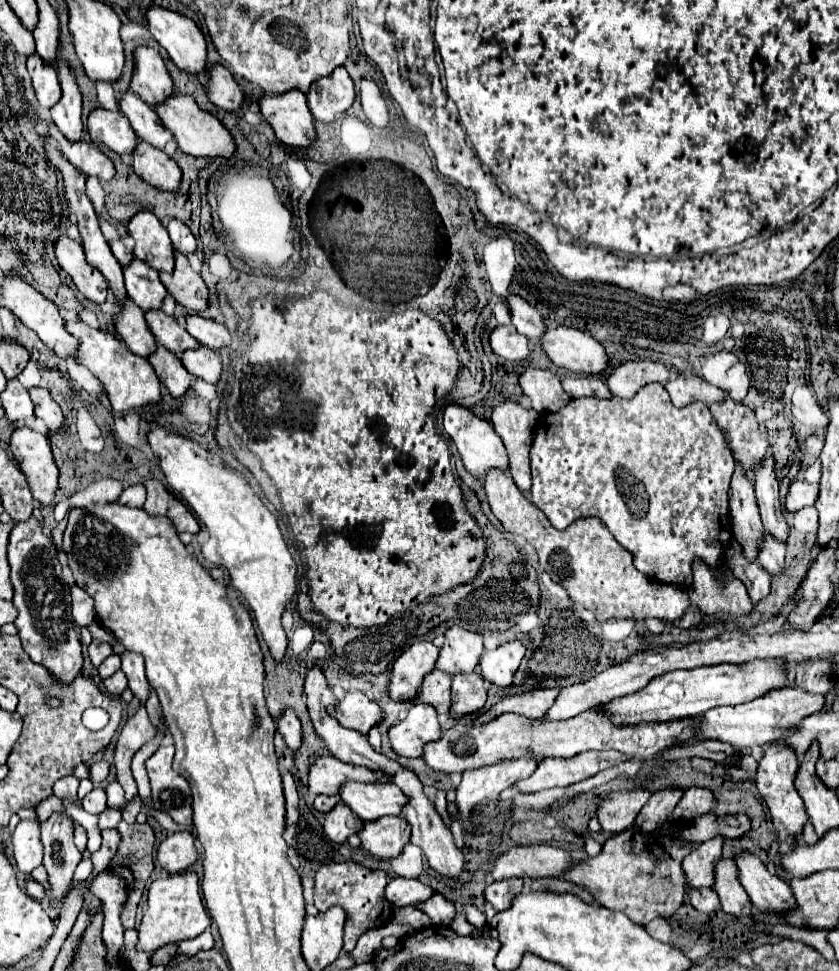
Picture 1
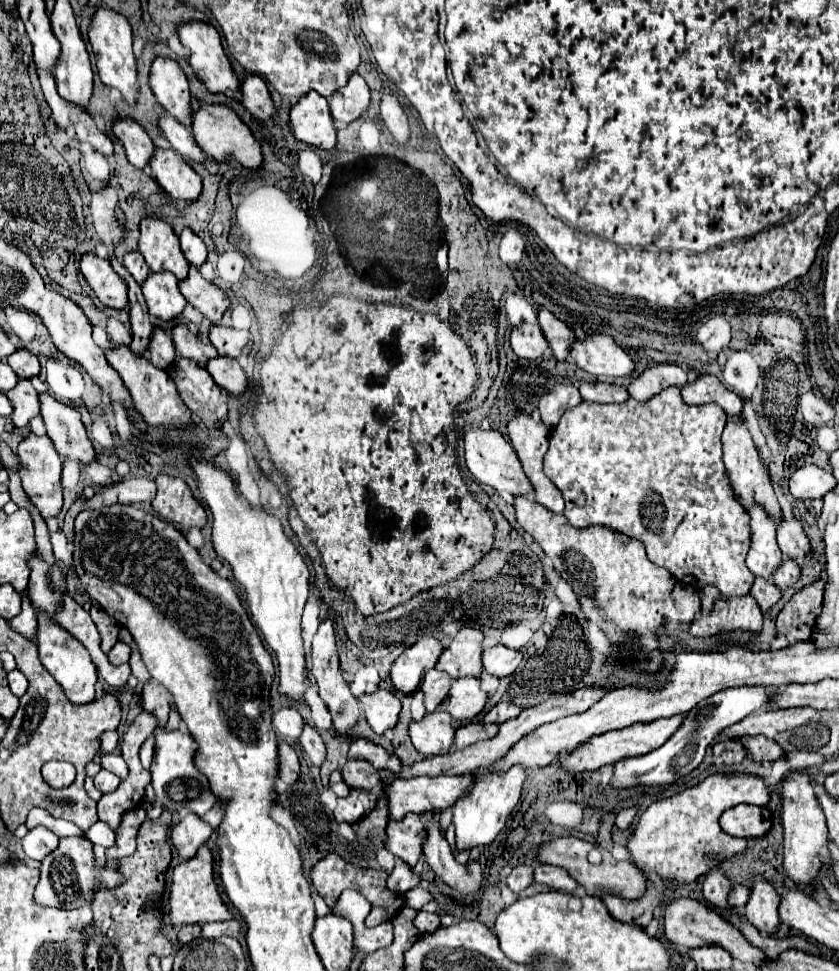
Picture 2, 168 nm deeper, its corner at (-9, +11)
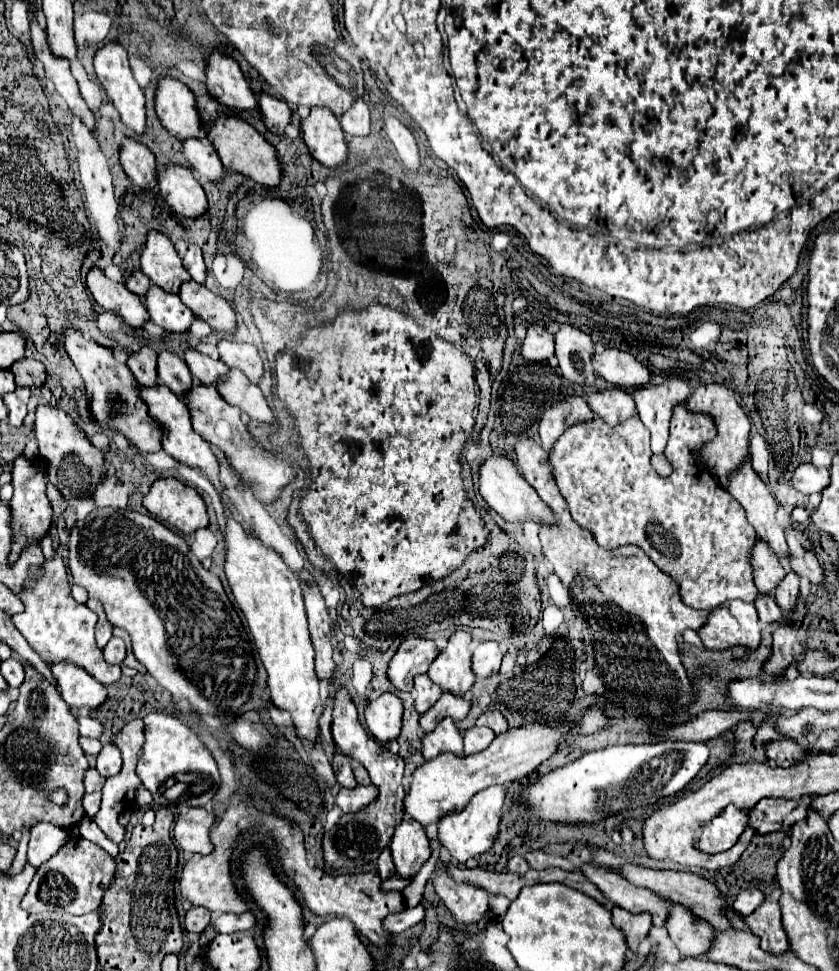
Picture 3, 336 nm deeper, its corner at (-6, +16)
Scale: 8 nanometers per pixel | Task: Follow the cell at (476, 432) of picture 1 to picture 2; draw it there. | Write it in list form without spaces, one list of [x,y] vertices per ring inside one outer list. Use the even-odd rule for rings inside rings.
[[[466,421],[464,427],[464,443],[466,443],[466,467],[472,473],[472,477],[478,483],[494,487],[500,495],[504,497],[514,497],[514,495],[528,495],[532,493],[532,485],[526,479],[522,465],[518,461],[518,455],[514,453],[512,445],[508,439],[496,431],[496,429],[482,429],[482,427],[472,427],[470,421]]]

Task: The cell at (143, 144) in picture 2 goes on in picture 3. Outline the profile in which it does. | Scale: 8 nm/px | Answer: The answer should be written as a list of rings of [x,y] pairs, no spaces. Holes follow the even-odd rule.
[[[125,138],[121,148],[121,166],[133,186],[141,190],[153,190],[157,186],[157,170],[155,156],[141,142],[133,138]]]

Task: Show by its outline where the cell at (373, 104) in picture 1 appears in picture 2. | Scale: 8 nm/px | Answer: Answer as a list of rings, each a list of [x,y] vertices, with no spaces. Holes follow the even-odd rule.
[[[384,93],[380,99],[380,117],[384,121],[384,125],[390,129],[390,133],[394,135],[394,139],[398,143],[406,143],[410,129],[408,129],[408,119],[406,113],[402,109],[402,105],[398,103],[398,99],[392,93]]]

